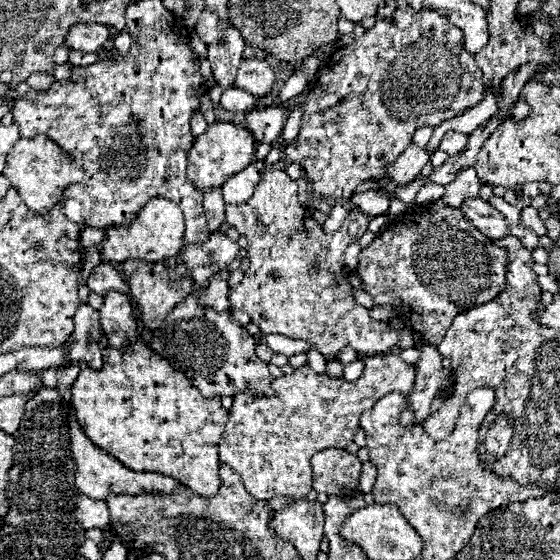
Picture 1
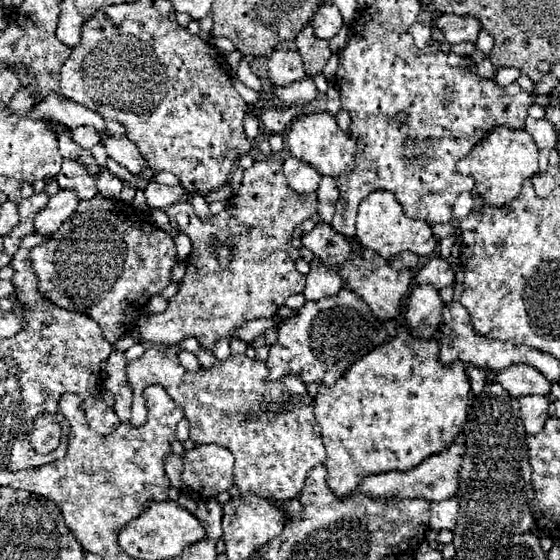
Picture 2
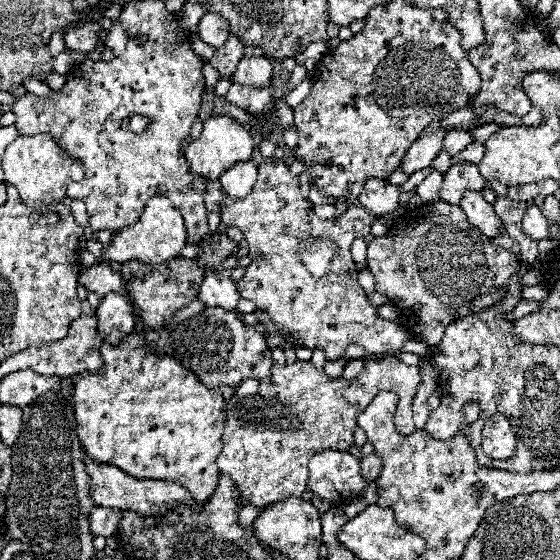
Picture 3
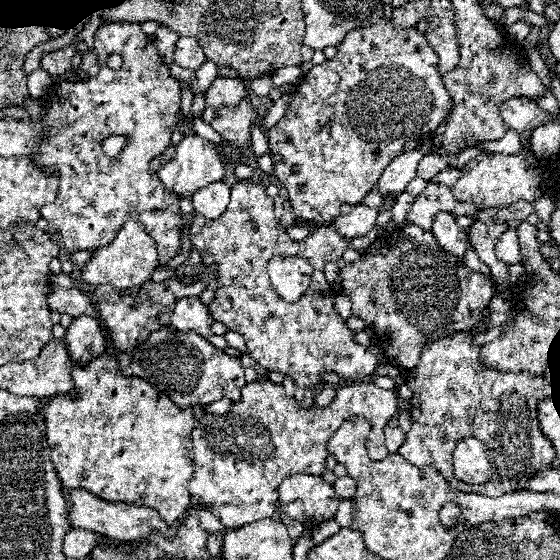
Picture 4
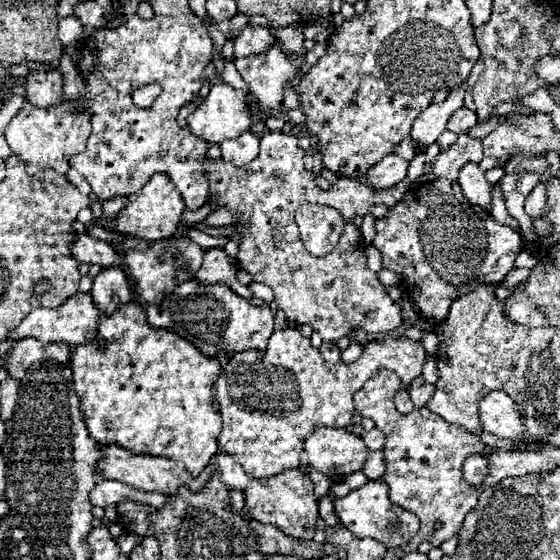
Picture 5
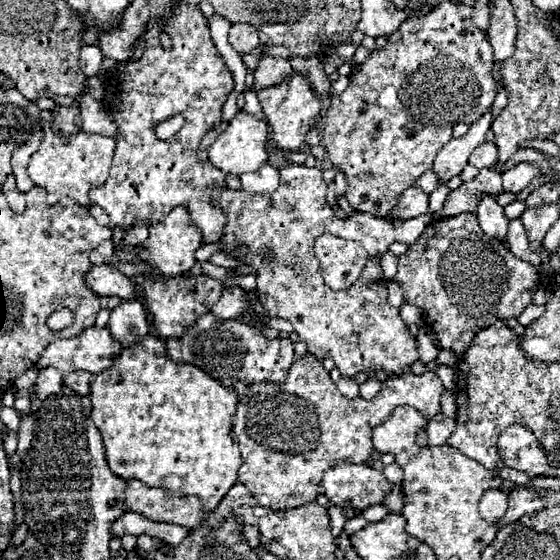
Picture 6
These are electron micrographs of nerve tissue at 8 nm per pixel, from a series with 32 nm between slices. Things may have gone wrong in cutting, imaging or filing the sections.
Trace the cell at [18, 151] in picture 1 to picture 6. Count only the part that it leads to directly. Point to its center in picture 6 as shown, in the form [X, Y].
[67, 166]

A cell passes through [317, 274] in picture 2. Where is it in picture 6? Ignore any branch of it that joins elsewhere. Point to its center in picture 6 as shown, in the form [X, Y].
[233, 302]

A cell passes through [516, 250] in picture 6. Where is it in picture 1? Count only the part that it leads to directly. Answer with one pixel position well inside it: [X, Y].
[497, 340]

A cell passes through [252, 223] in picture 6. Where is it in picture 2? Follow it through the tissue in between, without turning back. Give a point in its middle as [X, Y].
[210, 303]

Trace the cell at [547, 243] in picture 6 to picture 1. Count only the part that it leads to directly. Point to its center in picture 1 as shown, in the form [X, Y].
[531, 219]

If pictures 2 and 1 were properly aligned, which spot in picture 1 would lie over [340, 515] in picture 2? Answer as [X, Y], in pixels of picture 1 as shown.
[207, 514]

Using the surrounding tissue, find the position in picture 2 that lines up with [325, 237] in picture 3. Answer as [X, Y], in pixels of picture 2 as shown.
[216, 231]

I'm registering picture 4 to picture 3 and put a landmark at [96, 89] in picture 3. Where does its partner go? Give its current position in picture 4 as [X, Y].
[70, 111]

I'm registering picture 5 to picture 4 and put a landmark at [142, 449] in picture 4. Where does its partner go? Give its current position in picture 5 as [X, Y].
[169, 400]

